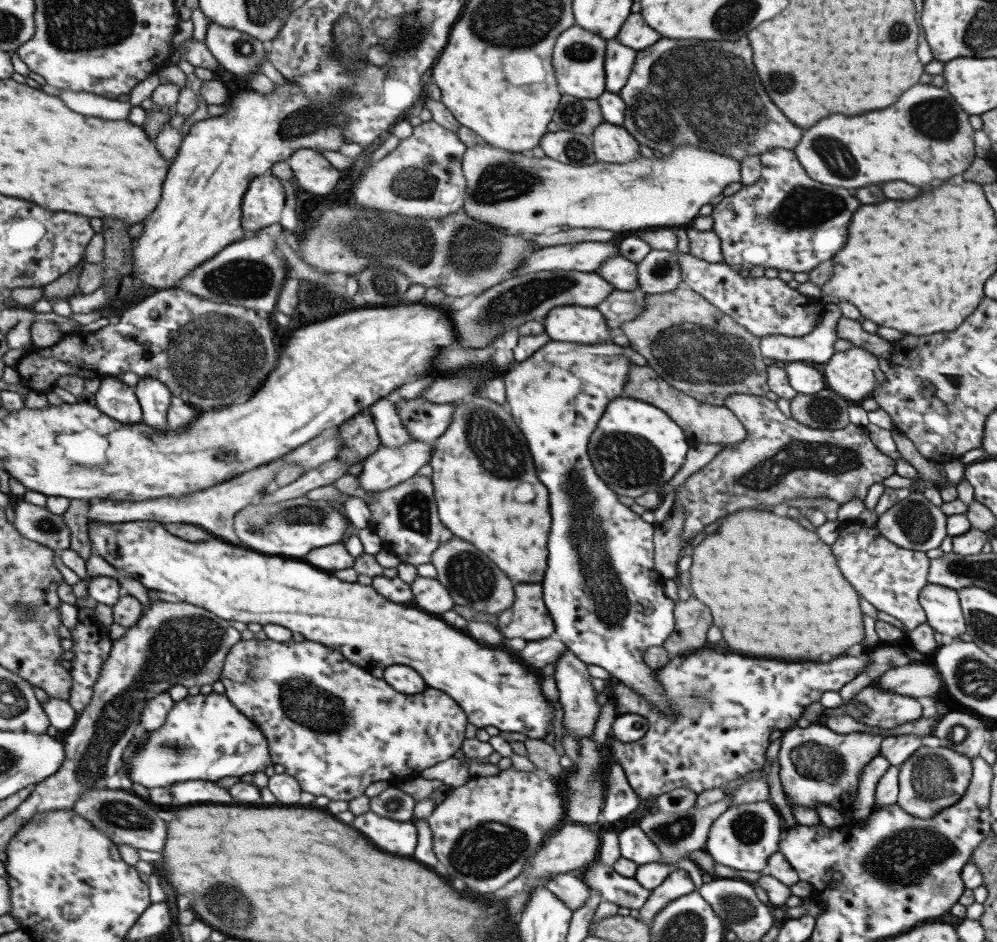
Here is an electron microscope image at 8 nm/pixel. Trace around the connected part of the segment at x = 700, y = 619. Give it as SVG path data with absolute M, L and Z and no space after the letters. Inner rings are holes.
M699 600L677 601L673 609L674 627L672 633L663 641L662 647L668 652L668 658L685 655L705 644L705 632L711 624L707 606Z

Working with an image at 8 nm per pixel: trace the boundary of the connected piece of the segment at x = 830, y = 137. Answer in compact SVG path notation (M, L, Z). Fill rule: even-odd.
M915 84L883 110L851 118L839 114L823 118L802 132L793 151L807 177L826 187L861 188L887 180L923 186L929 180L947 180L969 168L975 156L973 131L968 115L943 87ZM915 130L923 138L915 138Z

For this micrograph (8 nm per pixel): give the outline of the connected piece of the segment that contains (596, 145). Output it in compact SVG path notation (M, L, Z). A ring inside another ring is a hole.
M603 121L589 137L597 161L623 164L640 156L638 142L622 126Z

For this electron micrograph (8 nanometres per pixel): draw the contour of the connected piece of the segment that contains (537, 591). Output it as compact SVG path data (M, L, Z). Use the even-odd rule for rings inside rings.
M517 583L511 608L499 614L499 632L505 638L539 640L554 631L554 624L542 600L540 583Z

